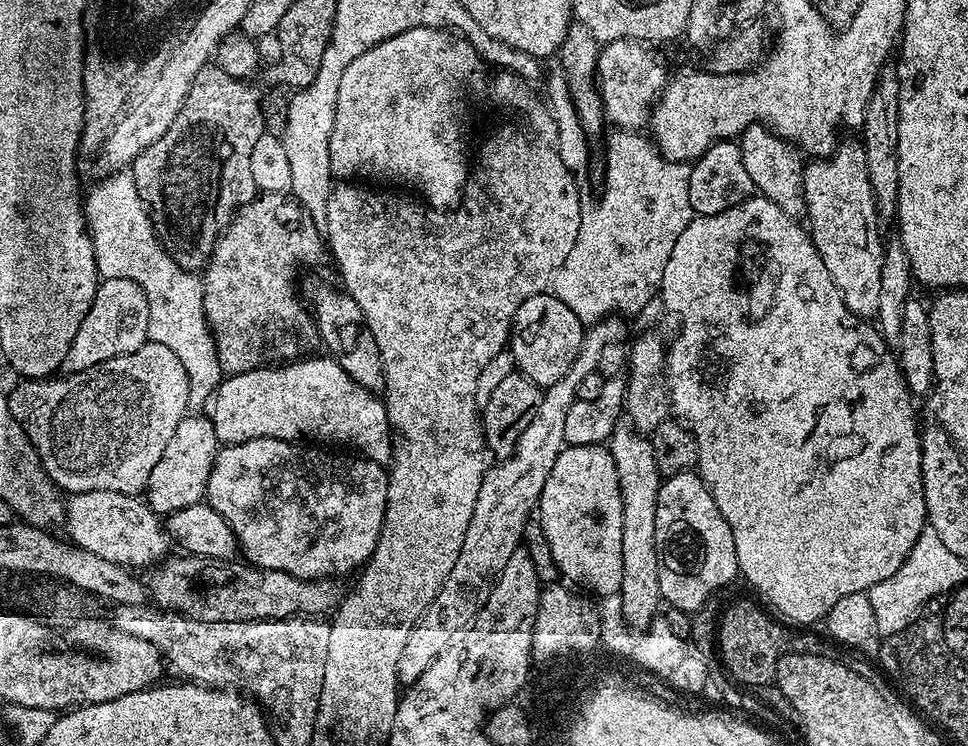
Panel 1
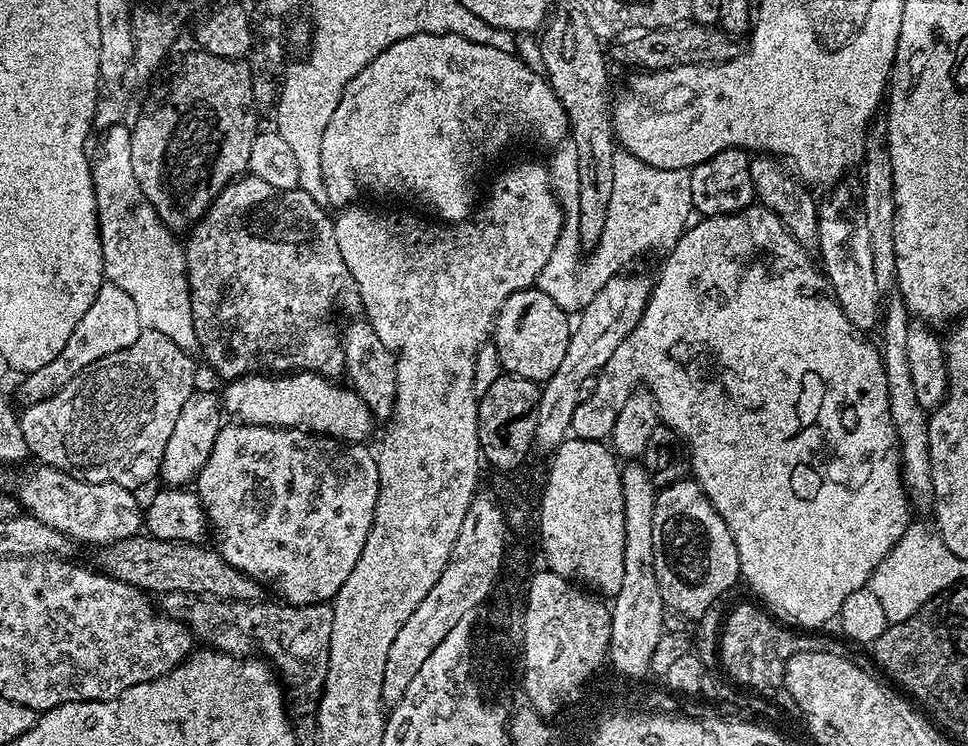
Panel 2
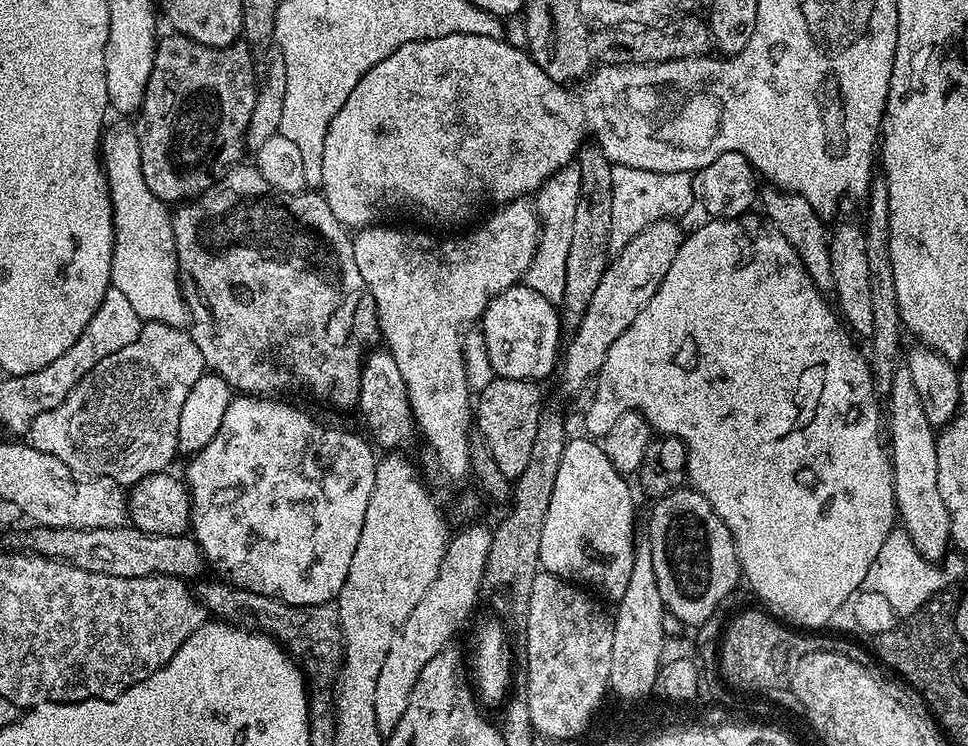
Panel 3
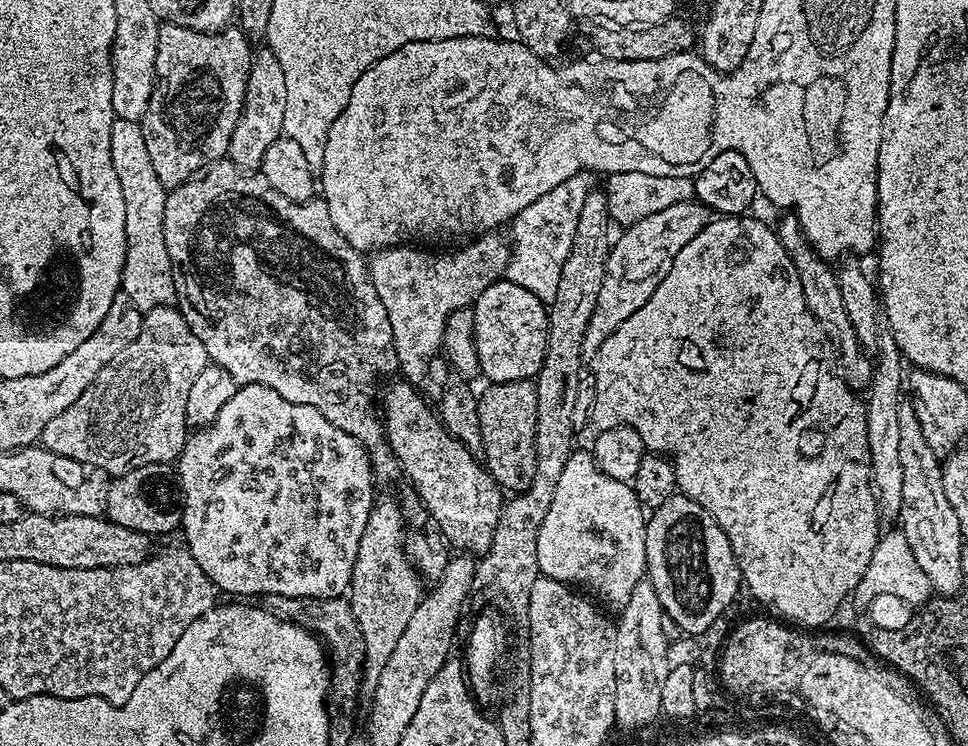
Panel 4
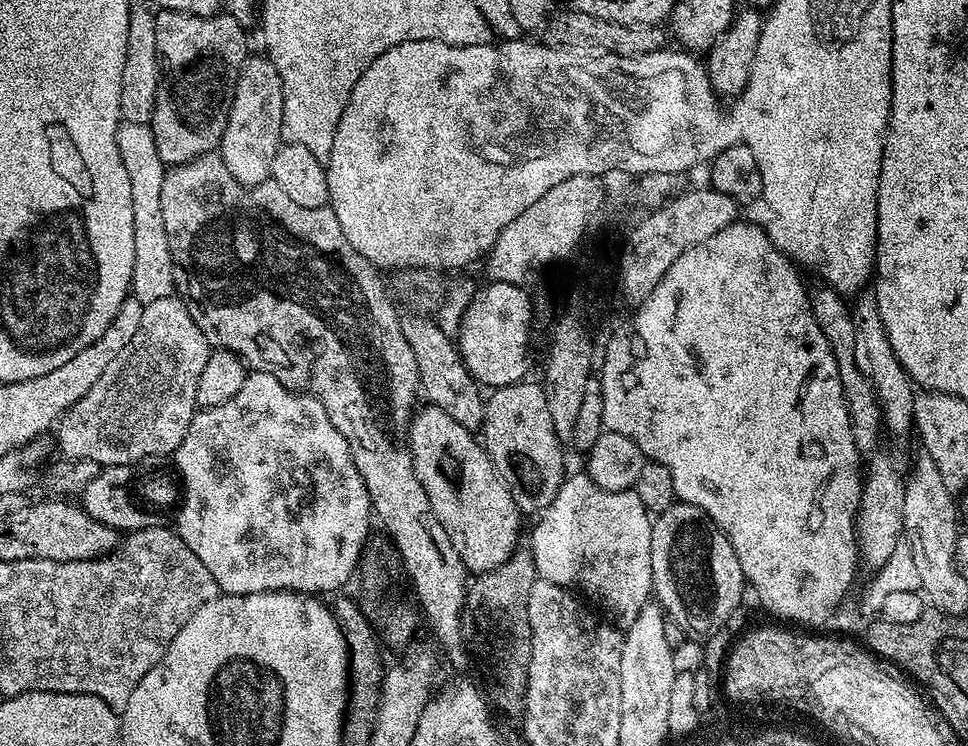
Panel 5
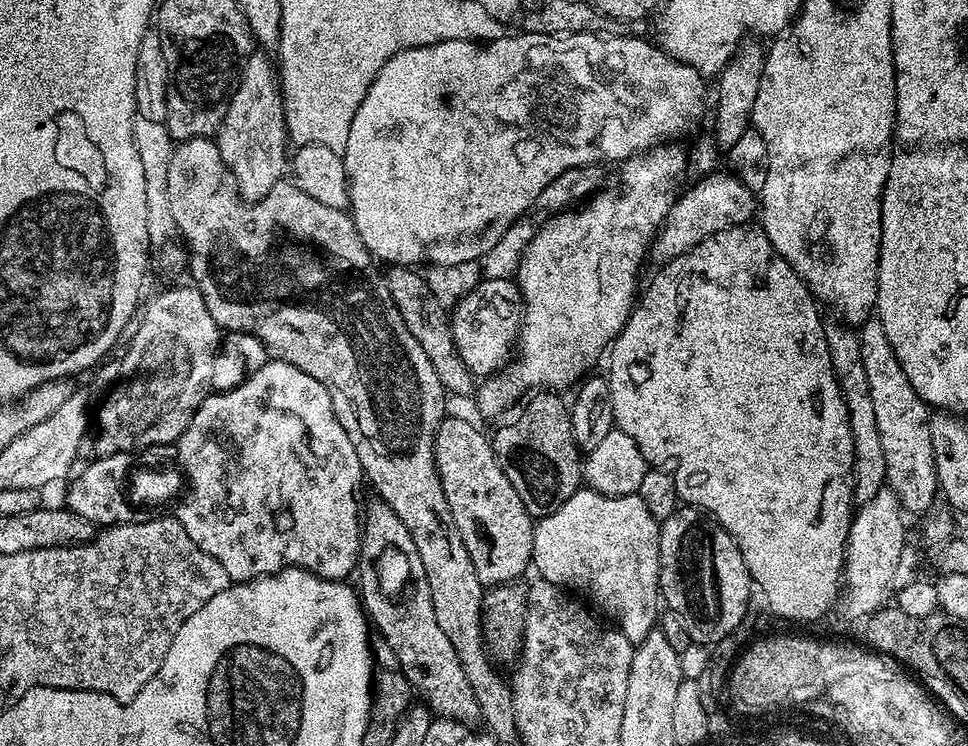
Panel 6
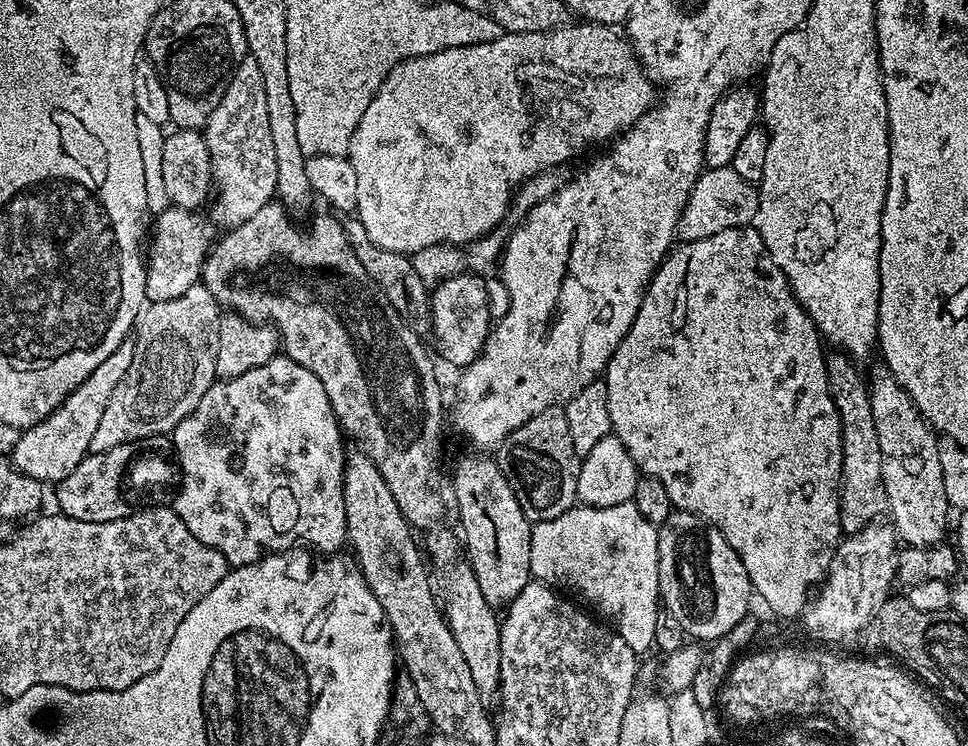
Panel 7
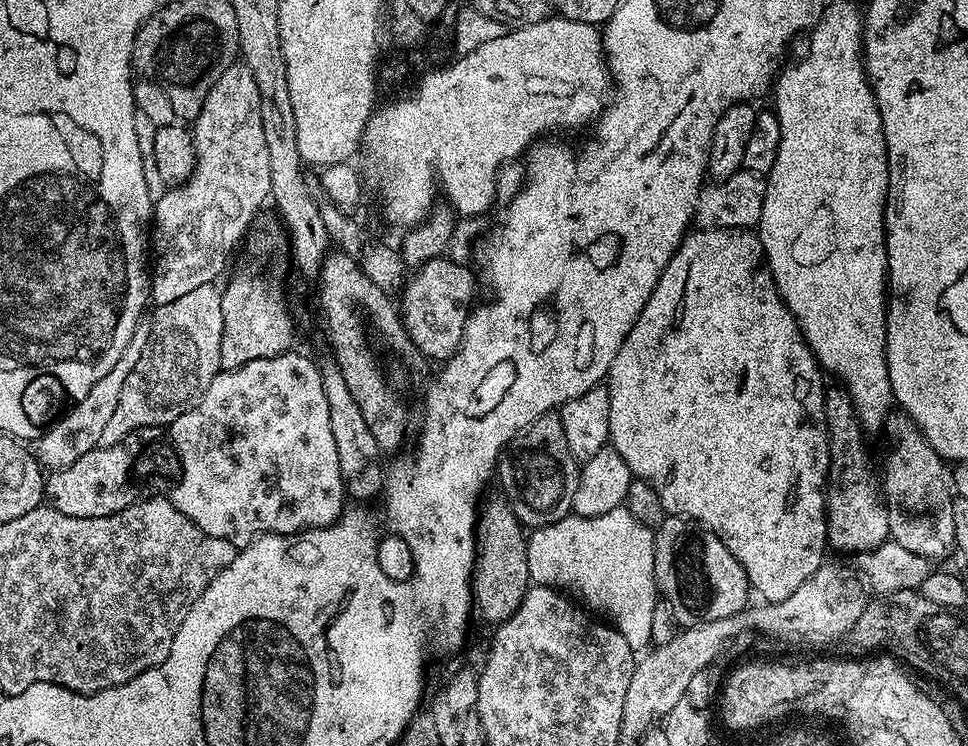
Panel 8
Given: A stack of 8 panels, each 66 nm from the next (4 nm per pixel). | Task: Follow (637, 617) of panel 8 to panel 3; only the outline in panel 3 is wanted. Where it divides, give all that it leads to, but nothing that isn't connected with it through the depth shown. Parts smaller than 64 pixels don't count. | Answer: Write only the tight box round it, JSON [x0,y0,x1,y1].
[540,439,638,602]

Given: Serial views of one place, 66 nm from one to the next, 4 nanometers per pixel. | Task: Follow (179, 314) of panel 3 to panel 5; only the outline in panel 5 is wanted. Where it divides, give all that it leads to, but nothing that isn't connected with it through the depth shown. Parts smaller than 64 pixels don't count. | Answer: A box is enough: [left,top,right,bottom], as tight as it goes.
[116,120,178,305]

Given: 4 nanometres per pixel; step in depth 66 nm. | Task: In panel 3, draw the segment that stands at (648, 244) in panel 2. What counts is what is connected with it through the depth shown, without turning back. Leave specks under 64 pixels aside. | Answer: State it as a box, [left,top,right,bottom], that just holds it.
[610,165,694,250]

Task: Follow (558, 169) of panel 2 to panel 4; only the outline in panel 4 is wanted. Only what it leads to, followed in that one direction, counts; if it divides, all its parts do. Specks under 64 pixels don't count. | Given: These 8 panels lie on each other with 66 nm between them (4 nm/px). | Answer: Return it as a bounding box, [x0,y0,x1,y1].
[505,174,593,306]

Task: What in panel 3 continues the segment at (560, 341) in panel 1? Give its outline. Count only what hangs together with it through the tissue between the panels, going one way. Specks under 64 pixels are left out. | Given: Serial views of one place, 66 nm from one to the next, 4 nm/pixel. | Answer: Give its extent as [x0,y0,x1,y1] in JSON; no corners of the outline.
[482,287,562,382]

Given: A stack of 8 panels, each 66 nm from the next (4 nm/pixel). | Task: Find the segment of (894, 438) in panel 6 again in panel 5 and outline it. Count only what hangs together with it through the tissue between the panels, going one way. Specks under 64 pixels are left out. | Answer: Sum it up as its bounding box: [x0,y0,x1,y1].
[852,295,914,436]

